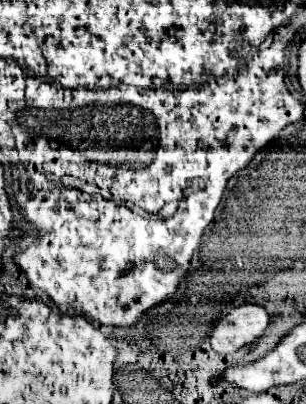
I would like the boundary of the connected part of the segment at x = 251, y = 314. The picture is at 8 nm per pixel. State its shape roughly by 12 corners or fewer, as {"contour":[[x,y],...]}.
{"contour":[[241,303],[211,329],[217,353],[235,353],[269,325],[269,313]]}

